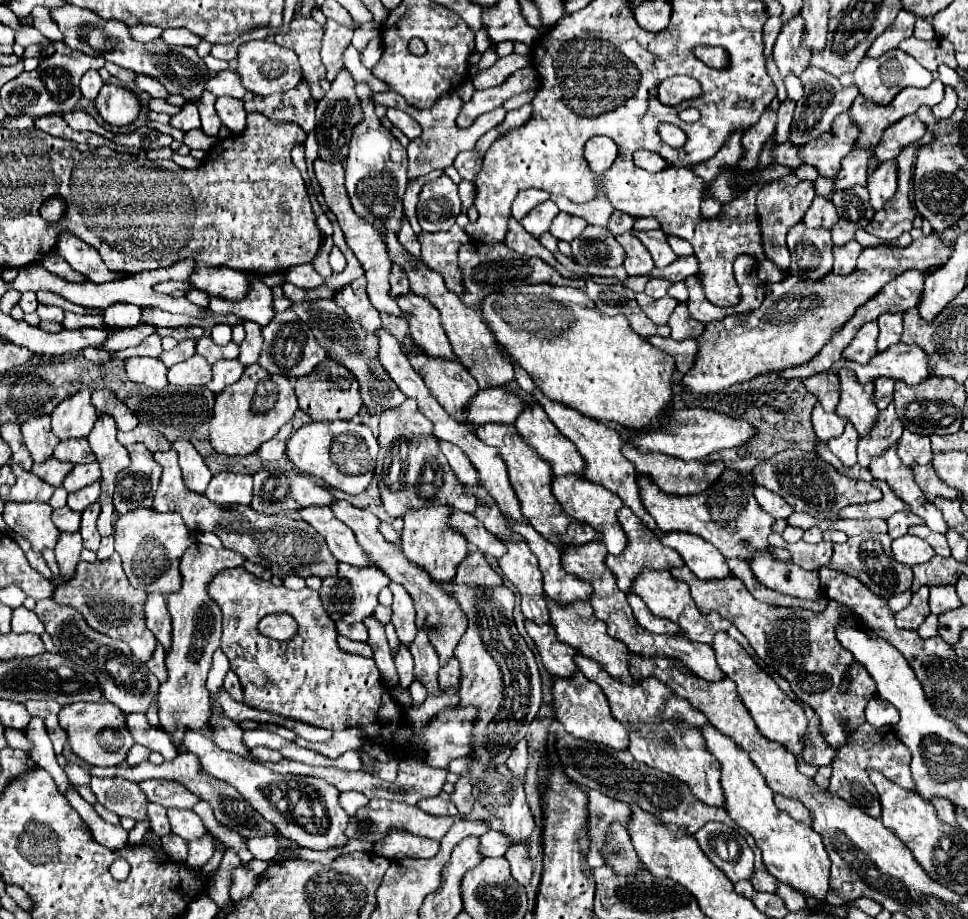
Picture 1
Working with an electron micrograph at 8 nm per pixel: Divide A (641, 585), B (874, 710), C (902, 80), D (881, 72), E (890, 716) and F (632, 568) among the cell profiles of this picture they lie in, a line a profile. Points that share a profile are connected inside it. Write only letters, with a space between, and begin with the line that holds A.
A
B E
C D
F

